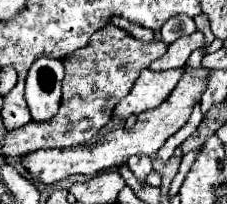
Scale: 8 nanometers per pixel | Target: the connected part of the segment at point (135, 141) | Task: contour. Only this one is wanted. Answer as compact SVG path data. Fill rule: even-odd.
M183 68L183 76L175 90L169 94L169 98L153 110L147 110L139 116L137 124L133 128L119 128L109 134L105 134L99 142L89 144L89 146L71 146L71 148L51 148L51 150L37 150L31 154L25 154L21 164L27 168L27 172L43 182L43 184L55 184L59 180L65 180L73 174L87 174L95 176L99 172L105 172L109 168L117 168L123 162L127 162L131 156L151 156L155 154L169 136L173 136L185 122L189 120L193 106L201 100L203 88L207 84L209 68Z

